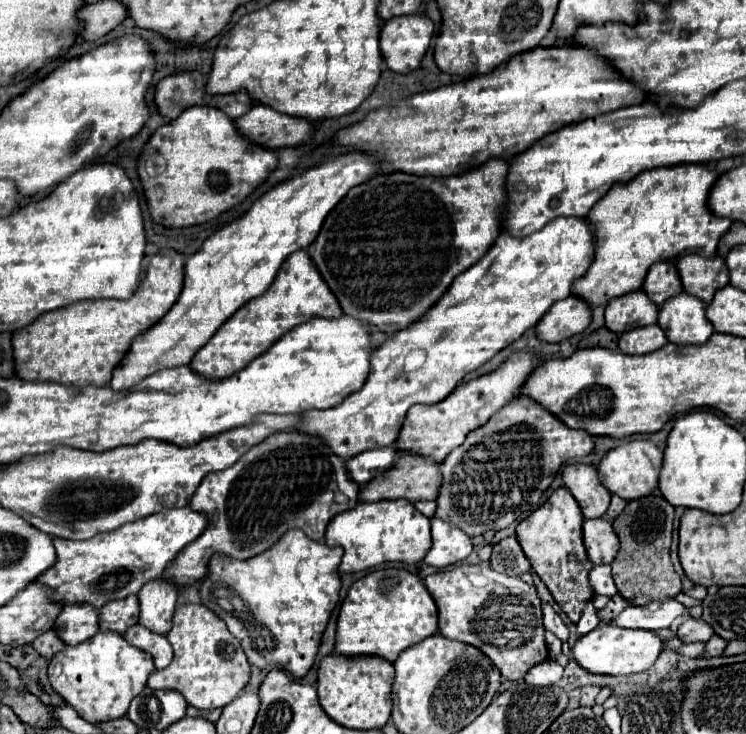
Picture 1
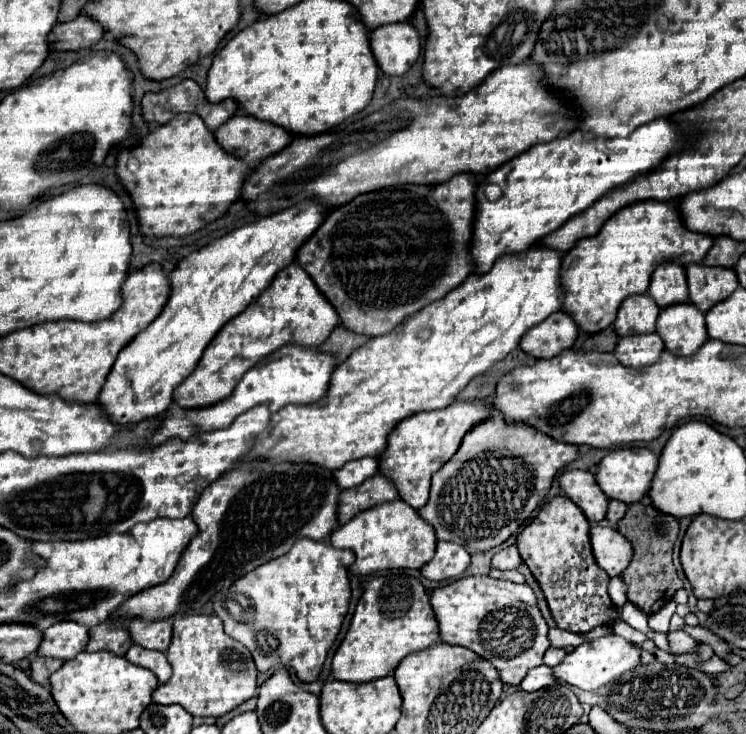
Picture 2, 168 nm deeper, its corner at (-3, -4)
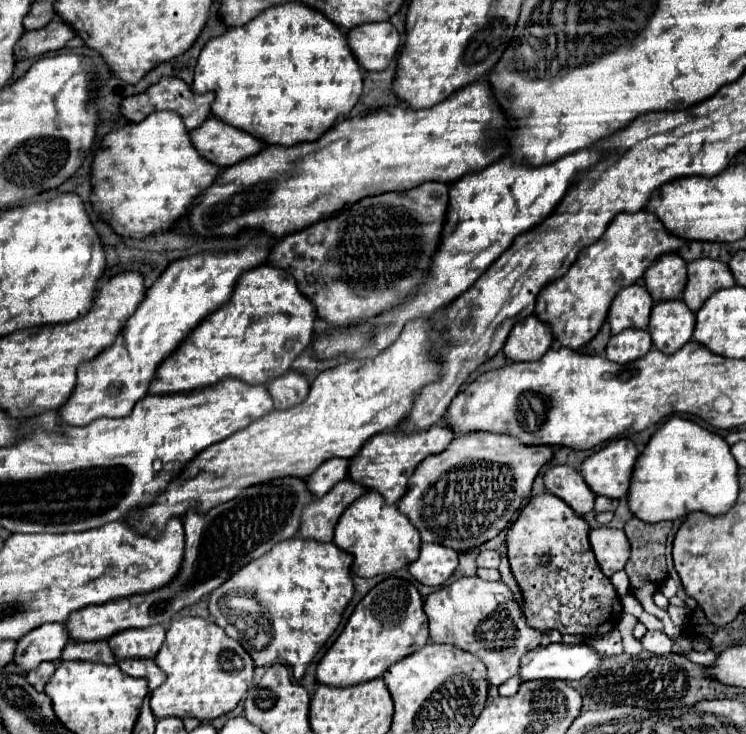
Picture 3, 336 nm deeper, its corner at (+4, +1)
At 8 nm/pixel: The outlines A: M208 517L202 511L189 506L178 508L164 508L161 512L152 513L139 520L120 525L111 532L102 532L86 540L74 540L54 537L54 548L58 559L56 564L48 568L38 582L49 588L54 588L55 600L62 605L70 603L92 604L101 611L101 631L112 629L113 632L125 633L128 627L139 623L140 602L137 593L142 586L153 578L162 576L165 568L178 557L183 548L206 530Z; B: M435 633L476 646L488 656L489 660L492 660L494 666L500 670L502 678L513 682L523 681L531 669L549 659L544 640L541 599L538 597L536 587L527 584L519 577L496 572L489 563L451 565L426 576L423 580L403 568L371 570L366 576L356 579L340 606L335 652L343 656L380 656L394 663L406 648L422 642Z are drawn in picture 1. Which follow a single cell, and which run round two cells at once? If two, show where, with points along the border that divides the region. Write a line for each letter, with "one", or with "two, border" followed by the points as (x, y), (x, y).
A: two, border (136, 595), (132, 593), (121, 598), (108, 600), (99, 608)
B: two, border (423, 580), (423, 584), (437, 608), (437, 632)

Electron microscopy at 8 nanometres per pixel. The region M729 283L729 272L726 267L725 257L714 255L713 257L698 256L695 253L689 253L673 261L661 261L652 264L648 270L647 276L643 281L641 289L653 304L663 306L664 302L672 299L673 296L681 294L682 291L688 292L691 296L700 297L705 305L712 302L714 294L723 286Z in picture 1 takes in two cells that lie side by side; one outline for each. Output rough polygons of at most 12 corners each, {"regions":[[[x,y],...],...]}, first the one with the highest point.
{"regions":[[[689,253],[676,265],[683,291],[705,305],[729,283],[725,257]],[[676,262],[652,264],[641,289],[663,306],[681,294]]]}

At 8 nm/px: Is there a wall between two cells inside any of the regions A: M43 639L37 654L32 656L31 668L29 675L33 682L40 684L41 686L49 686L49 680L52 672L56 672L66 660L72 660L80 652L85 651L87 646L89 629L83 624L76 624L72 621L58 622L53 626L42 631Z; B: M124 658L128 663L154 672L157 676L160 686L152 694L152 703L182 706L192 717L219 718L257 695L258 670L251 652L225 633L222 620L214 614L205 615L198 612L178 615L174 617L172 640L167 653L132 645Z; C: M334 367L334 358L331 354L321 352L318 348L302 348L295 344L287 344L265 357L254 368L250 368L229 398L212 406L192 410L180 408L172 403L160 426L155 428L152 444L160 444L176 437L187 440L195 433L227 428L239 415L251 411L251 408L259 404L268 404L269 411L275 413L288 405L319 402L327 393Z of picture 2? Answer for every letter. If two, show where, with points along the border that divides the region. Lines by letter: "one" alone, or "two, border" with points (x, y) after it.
A: two, border (36, 654), (55, 657), (63, 663)
B: two, border (166, 653), (165, 657), (170, 665), (171, 675), (167, 681), (159, 684)
C: one

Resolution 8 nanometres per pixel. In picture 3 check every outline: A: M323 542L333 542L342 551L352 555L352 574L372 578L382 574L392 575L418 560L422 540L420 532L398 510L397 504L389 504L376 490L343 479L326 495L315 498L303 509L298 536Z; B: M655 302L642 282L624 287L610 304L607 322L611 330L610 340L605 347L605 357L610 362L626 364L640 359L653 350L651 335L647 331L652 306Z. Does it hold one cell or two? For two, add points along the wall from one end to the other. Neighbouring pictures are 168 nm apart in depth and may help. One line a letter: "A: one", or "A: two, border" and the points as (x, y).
A: two, border (367, 492), (364, 492), (341, 513), (333, 528), (332, 541)
B: two, border (646, 330), (628, 327), (611, 334)

